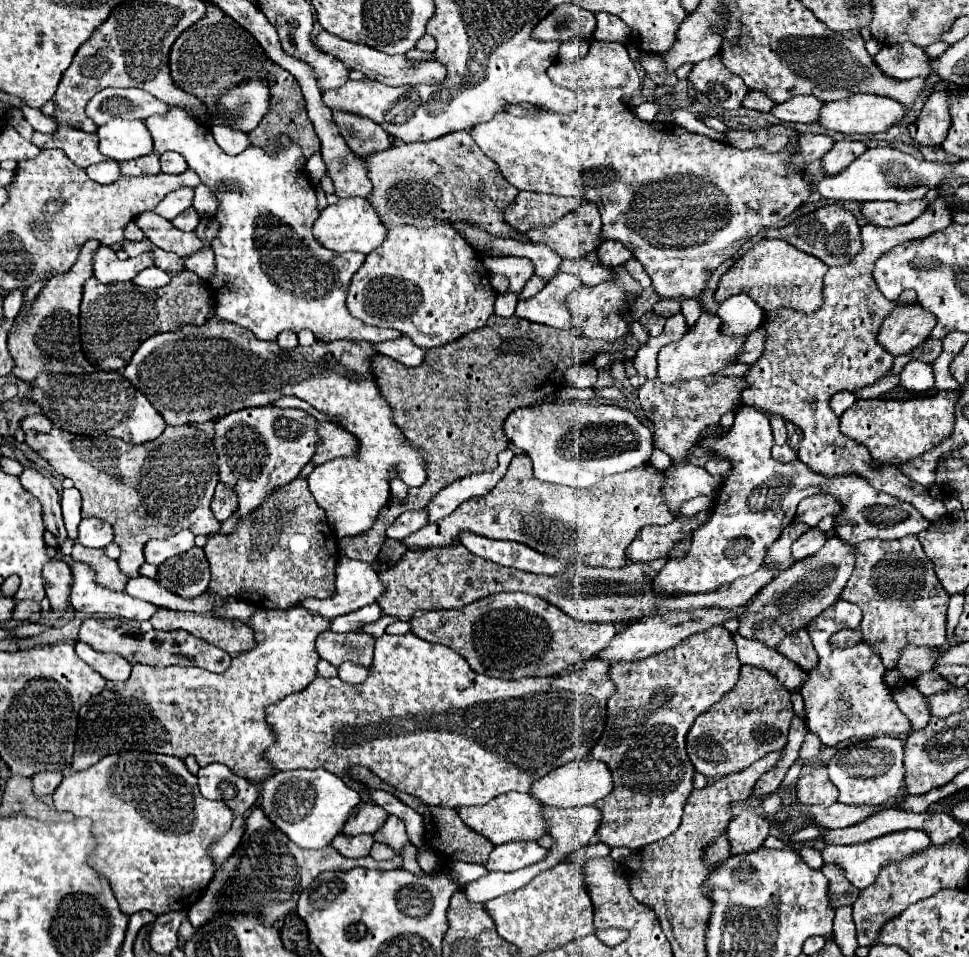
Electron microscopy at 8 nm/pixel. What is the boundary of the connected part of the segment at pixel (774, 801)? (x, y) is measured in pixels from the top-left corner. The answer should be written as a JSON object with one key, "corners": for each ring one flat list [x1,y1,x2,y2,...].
{"corners":[[771,794,771,796,765,796,761,798,761,810,767,814,767,816,773,816,781,810,781,798,777,794]]}

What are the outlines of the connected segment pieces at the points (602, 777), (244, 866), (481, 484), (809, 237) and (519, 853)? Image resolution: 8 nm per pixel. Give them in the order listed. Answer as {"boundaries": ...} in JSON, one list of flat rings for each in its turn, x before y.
{"boundaries":[[[573,760,567,762,543,778,535,780,531,784,531,796,541,804,541,806,551,806,551,808,571,808,571,806,587,806,595,804,599,798,607,796,611,792,611,774,607,772,607,766,603,762,595,760]],[[255,808,247,818,241,844,223,862,223,866,219,868,215,878,209,882,203,896,189,908,187,918,193,924,193,928,201,928,203,924,207,924,207,920,211,920,215,914,223,910,227,914,259,916,263,924,273,926,287,914,295,912,299,894,325,870,345,872,355,866,391,870,391,868,399,868,401,864,403,864,403,858,395,858,389,862,375,862,371,856,365,856,359,860,343,858,331,846,321,850,303,850,291,844,291,840,283,836,283,832,277,830,267,820,267,816,263,816,261,808]],[[507,448,505,452,499,454,499,466,495,472,471,474,471,476,455,480,453,484,447,484,441,492,437,492,431,498,431,502,425,508,429,514,429,522,437,522,439,518,449,516,459,504,463,504,469,498,481,498,481,496,489,494,497,486,497,482,505,476,513,456,515,454]],[[829,204,829,206,823,206,823,208,817,208,809,214,803,214,803,216,795,218,791,224,787,224,783,228,767,230,765,236,767,238,781,238,781,240,793,244,795,248,817,256,827,266,847,264,847,260,851,260,851,256,855,256,855,252,859,252,857,218,839,204]],[[515,840,509,844,499,844,489,854,489,862,485,864,489,870,501,870,501,872,513,872,519,868,525,868,529,864,539,862,547,854,545,848,541,848,537,842,523,842]]]}

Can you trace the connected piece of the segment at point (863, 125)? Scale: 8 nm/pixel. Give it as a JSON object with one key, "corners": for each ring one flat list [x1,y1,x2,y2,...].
{"corners":[[853,94,835,102,825,102,819,110,817,124,827,130,835,130,843,134,875,134,875,132,885,132,893,124,901,122,903,116,905,116,905,108,891,98,875,96,875,94]]}

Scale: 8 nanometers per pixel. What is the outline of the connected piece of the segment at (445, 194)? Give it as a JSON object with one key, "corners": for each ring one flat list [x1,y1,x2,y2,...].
{"corners":[[465,130,431,142,393,144,387,150,363,156,363,162,373,184,367,202,375,208,385,226,411,224,431,228,441,222,465,222,477,224,499,238,529,242,527,234,519,234,503,218,503,212,515,202,519,190,505,180,499,166,481,152]]}

